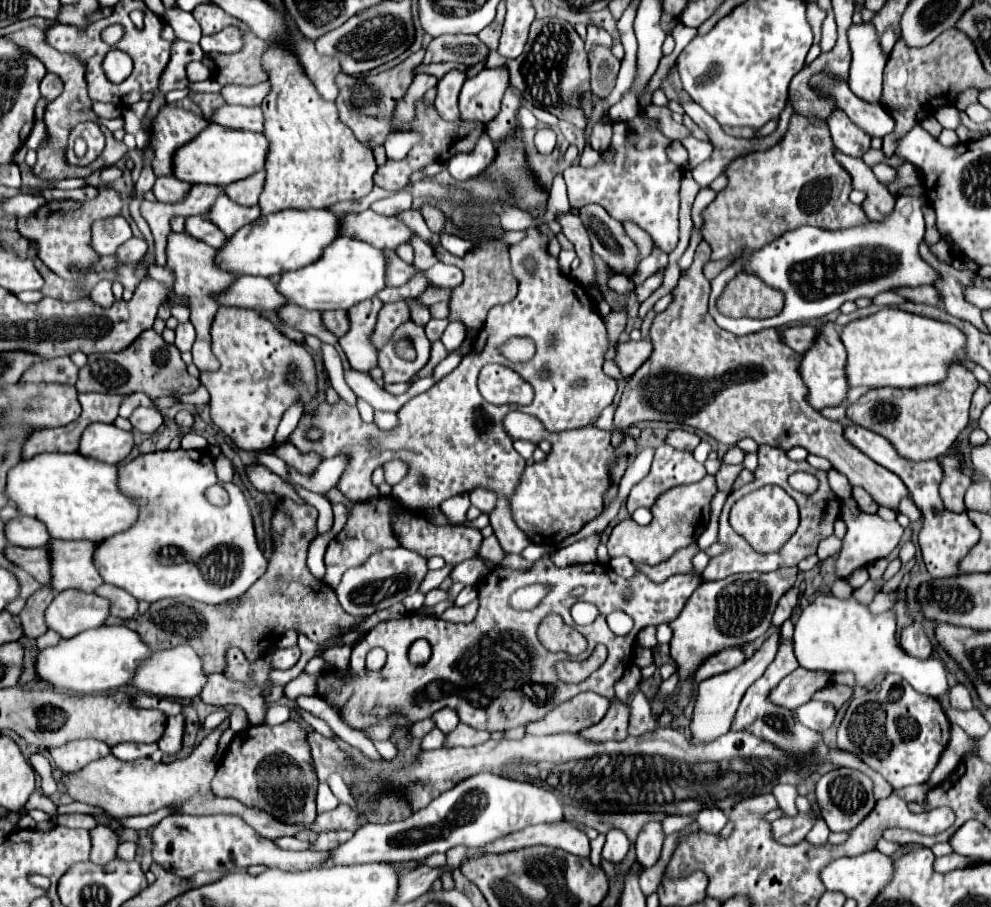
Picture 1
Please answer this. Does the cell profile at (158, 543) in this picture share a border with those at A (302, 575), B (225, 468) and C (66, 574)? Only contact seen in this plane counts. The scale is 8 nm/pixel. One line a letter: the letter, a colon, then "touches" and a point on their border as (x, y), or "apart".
A: touches (207, 602)
B: touches (214, 468)
C: touches (95, 566)

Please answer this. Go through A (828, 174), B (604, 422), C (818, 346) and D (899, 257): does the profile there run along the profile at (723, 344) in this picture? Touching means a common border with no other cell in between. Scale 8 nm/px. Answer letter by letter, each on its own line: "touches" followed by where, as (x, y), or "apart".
A: touches (708, 246)
B: touches (613, 418)
C: touches (806, 385)
D: touches (729, 330)

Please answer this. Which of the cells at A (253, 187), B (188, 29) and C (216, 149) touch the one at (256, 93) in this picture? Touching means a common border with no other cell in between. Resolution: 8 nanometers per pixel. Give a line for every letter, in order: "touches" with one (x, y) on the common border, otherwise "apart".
A: apart
B: apart
C: apart

